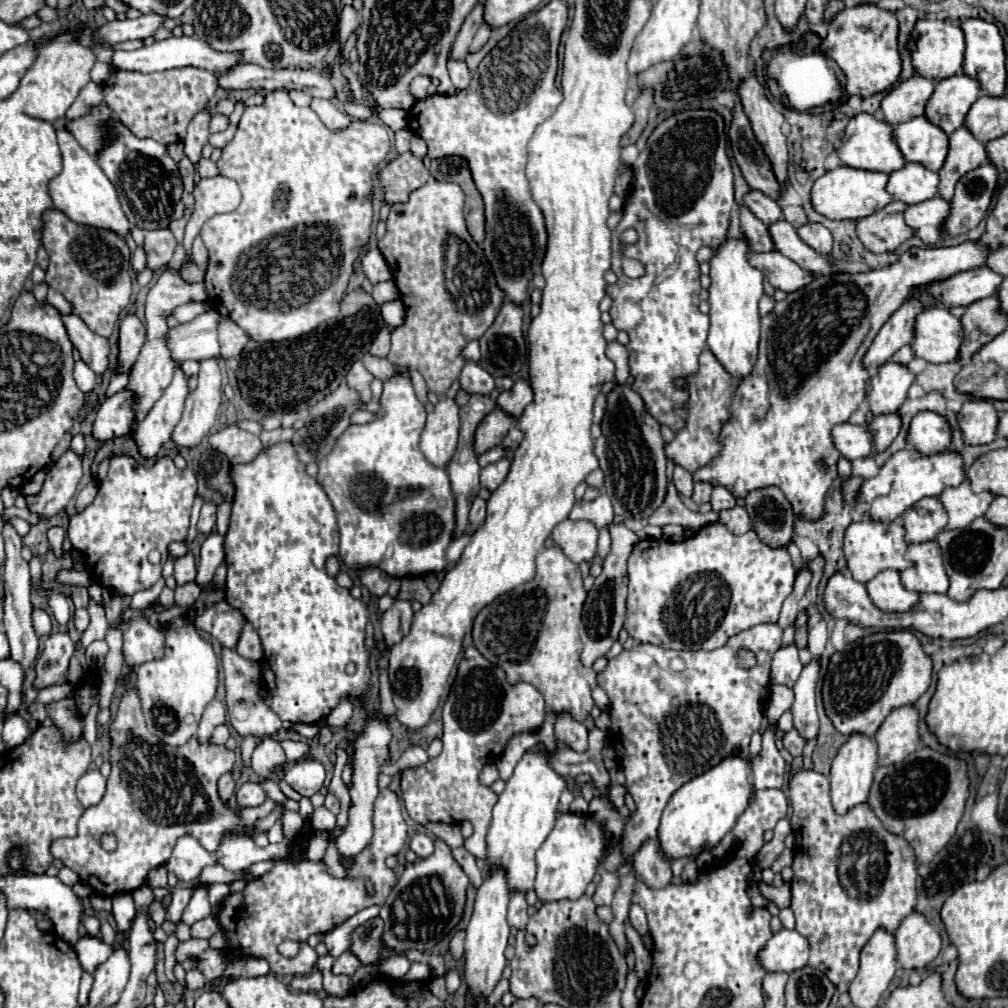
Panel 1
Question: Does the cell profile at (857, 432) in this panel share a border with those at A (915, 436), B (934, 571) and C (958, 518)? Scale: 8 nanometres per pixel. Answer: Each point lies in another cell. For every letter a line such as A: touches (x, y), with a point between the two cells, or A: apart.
A: apart
B: apart
C: apart

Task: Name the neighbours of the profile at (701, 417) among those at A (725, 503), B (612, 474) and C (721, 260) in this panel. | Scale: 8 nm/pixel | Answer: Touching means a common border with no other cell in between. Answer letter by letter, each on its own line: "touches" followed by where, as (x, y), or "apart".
A: apart
B: touches (665, 453)
C: touches (721, 364)

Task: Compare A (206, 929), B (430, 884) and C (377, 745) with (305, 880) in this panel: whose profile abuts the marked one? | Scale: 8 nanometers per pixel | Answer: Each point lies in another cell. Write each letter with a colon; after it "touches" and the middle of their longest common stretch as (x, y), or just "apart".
A: touches (218, 923)
B: touches (389, 893)
C: touches (372, 830)

